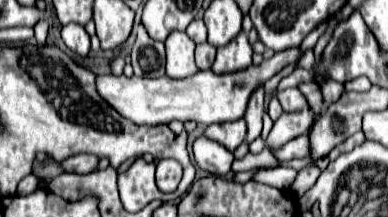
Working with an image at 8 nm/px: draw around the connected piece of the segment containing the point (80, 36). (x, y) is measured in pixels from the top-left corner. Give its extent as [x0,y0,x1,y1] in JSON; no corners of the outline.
[61,23,89,57]

